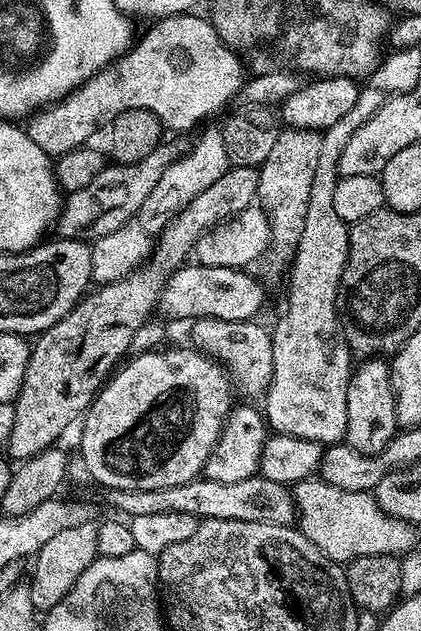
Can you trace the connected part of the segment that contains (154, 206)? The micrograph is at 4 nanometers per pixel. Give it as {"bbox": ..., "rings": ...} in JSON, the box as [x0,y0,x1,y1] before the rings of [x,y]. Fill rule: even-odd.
{"bbox":[138,129,229,236],"rings":[[[219,129],[208,130],[200,140],[188,151],[181,155],[179,160],[170,164],[166,172],[162,172],[162,180],[154,184],[150,196],[146,196],[146,204],[142,204],[138,221],[142,228],[151,236],[159,236],[164,229],[186,208],[196,196],[201,195],[210,184],[221,179],[222,174],[229,169],[226,147]]]}

